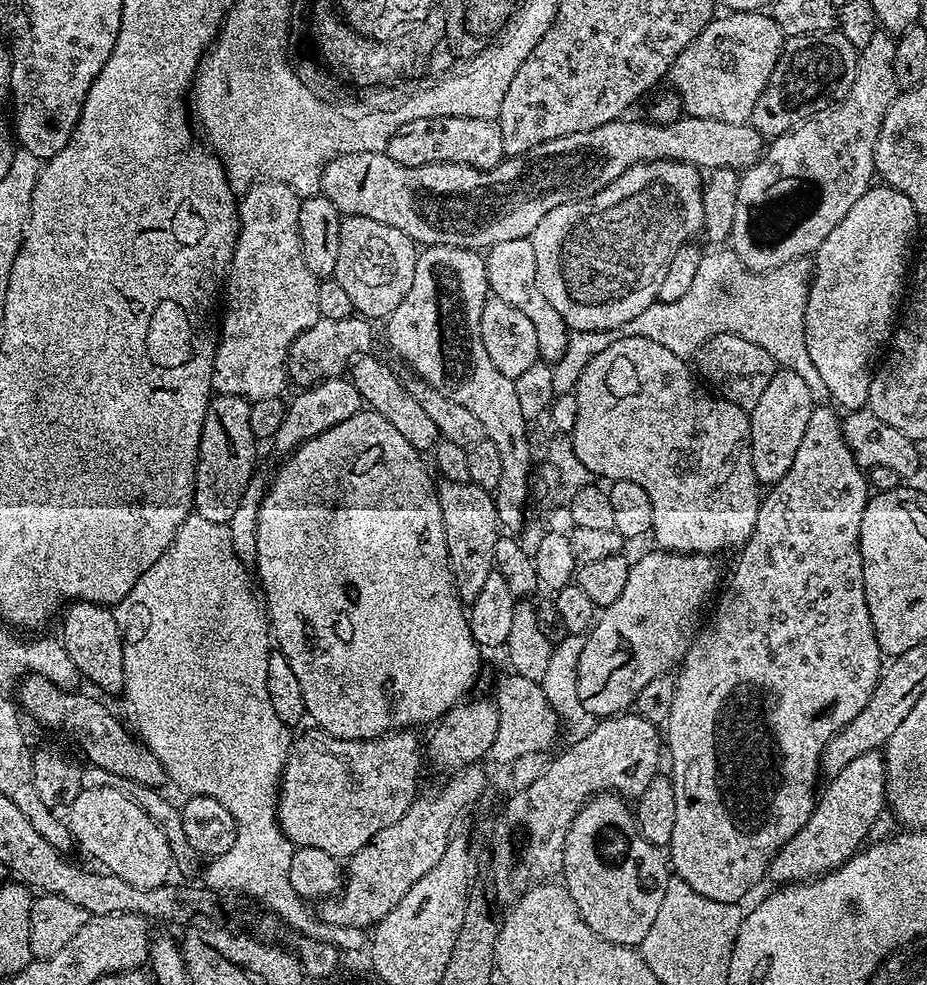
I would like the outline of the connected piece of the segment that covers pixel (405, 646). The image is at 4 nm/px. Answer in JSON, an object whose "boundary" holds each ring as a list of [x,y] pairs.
{"boundary":[[[362,410],[346,418],[346,422],[338,422],[330,430],[310,438],[291,453],[285,459],[288,461],[277,470],[272,484],[270,480],[264,501],[260,504],[256,559],[262,564],[262,580],[269,595],[266,608],[270,613],[270,624],[278,644],[280,639],[281,646],[285,648],[281,649],[302,669],[310,693],[310,708],[314,716],[316,712],[316,720],[320,723],[317,725],[332,736],[341,736],[347,740],[373,740],[376,736],[386,736],[390,732],[415,729],[415,724],[439,721],[471,693],[468,691],[475,686],[476,675],[480,672],[482,648],[472,632],[469,613],[456,588],[452,559],[448,556],[448,538],[438,484],[432,481],[433,473],[430,468],[428,473],[420,456],[423,455],[408,441],[404,431],[383,412]]]}

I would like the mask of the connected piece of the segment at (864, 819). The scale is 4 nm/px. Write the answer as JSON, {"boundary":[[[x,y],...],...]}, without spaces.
{"boundary":[[[878,750],[868,751],[866,754],[854,758],[846,766],[831,777],[832,782],[828,788],[823,789],[822,795],[817,801],[817,806],[806,822],[802,830],[794,834],[790,842],[779,851],[774,857],[769,868],[769,877],[775,879],[778,884],[803,882],[808,879],[815,879],[817,876],[831,872],[840,867],[865,843],[864,838],[869,834],[878,816],[884,808],[886,798],[886,786],[889,785],[887,759]]]}

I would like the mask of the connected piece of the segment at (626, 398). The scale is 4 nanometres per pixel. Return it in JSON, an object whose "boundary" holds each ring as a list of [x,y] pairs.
{"boundary":[[[620,336],[613,344],[606,346],[602,354],[594,354],[582,370],[576,383],[574,399],[576,402],[576,429],[572,432],[572,448],[577,459],[600,476],[615,478],[617,480],[635,480],[639,478],[648,485],[654,502],[654,522],[652,532],[661,549],[683,550],[689,554],[694,552],[715,553],[715,548],[723,544],[736,544],[743,546],[752,537],[756,526],[756,519],[760,510],[762,488],[756,478],[755,464],[752,461],[752,421],[749,413],[736,401],[725,398],[715,391],[709,390],[702,383],[701,377],[694,371],[693,365],[688,364],[683,355],[672,349],[667,343],[653,340],[651,336]]]}

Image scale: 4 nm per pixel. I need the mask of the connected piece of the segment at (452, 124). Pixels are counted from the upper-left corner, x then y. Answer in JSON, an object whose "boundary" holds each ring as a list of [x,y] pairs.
{"boundary":[[[453,115],[418,118],[404,124],[390,138],[388,155],[405,162],[435,164],[438,160],[457,160],[461,164],[473,163],[478,168],[493,168],[505,159],[504,134],[500,121],[487,116]]]}

